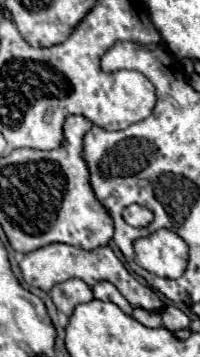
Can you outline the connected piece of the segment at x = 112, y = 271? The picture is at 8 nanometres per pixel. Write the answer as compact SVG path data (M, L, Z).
M52 243L42 249L36 249L32 253L26 253L24 259L20 261L20 269L22 269L24 281L42 291L50 291L54 285L64 283L68 279L82 279L88 287L94 287L98 281L112 281L112 285L116 285L116 289L120 289L120 293L128 299L128 303L132 307L142 307L146 311L162 311L166 307L166 303L160 299L160 295L154 289L142 285L126 271L122 261L114 255L114 251L108 245L86 251L86 249L64 245L64 243Z

